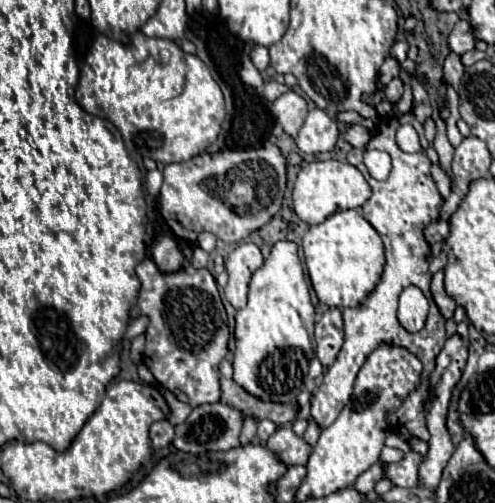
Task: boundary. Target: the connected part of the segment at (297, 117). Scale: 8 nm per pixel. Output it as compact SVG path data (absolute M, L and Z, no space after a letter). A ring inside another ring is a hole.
M289 89L277 101L273 101L271 111L277 117L277 121L281 123L281 127L285 129L285 133L289 133L291 137L297 137L307 117L307 101L299 93Z

